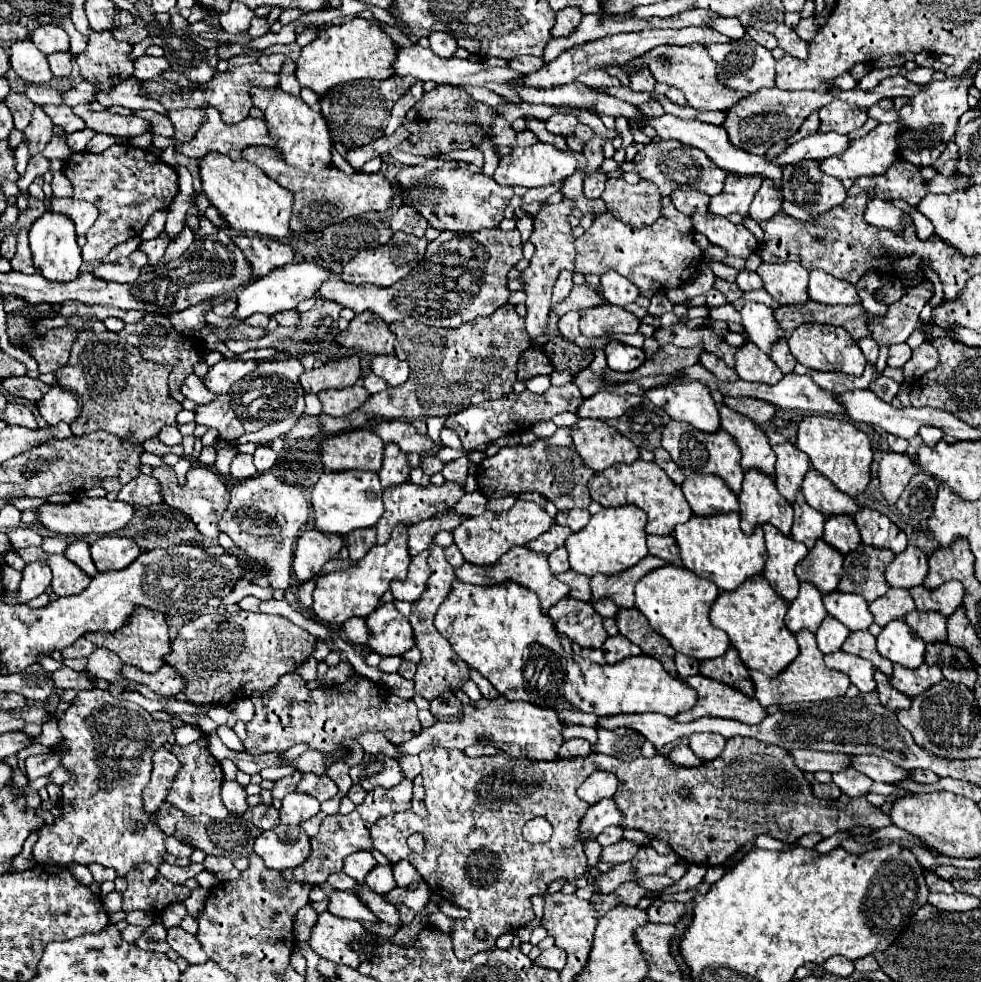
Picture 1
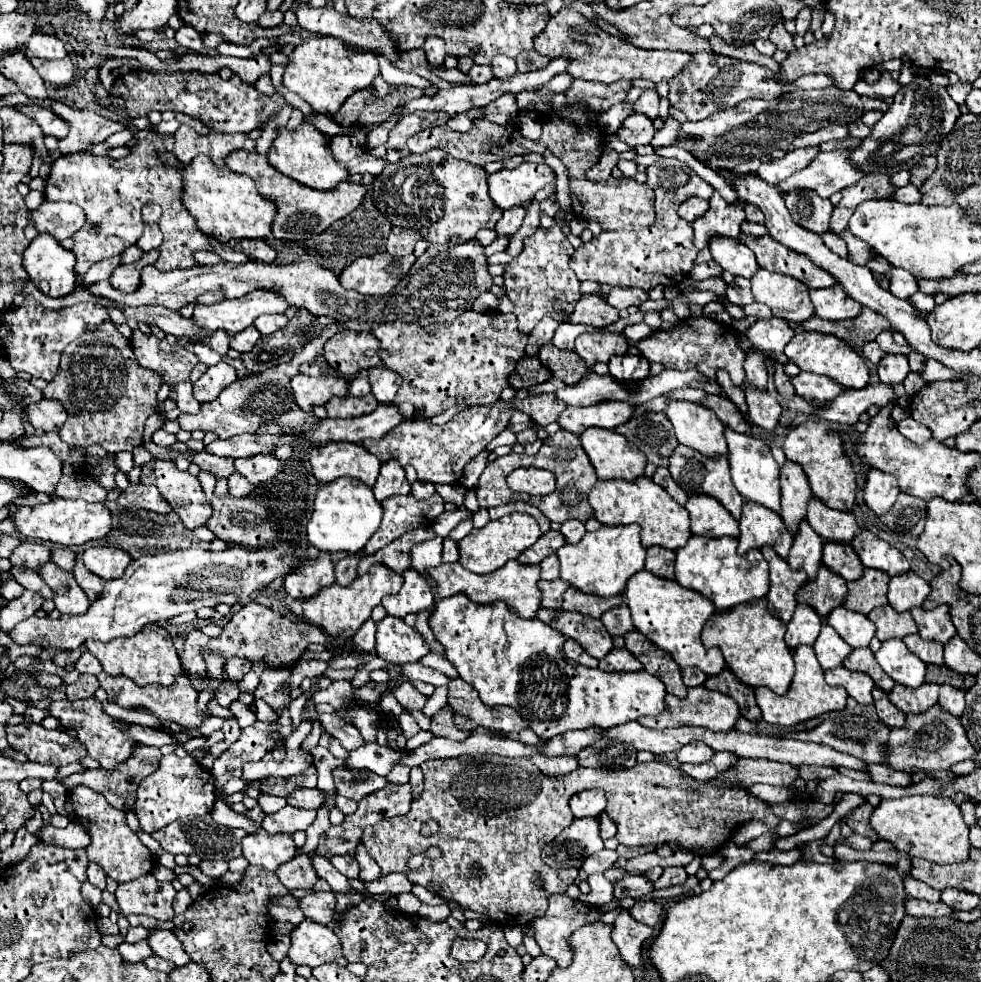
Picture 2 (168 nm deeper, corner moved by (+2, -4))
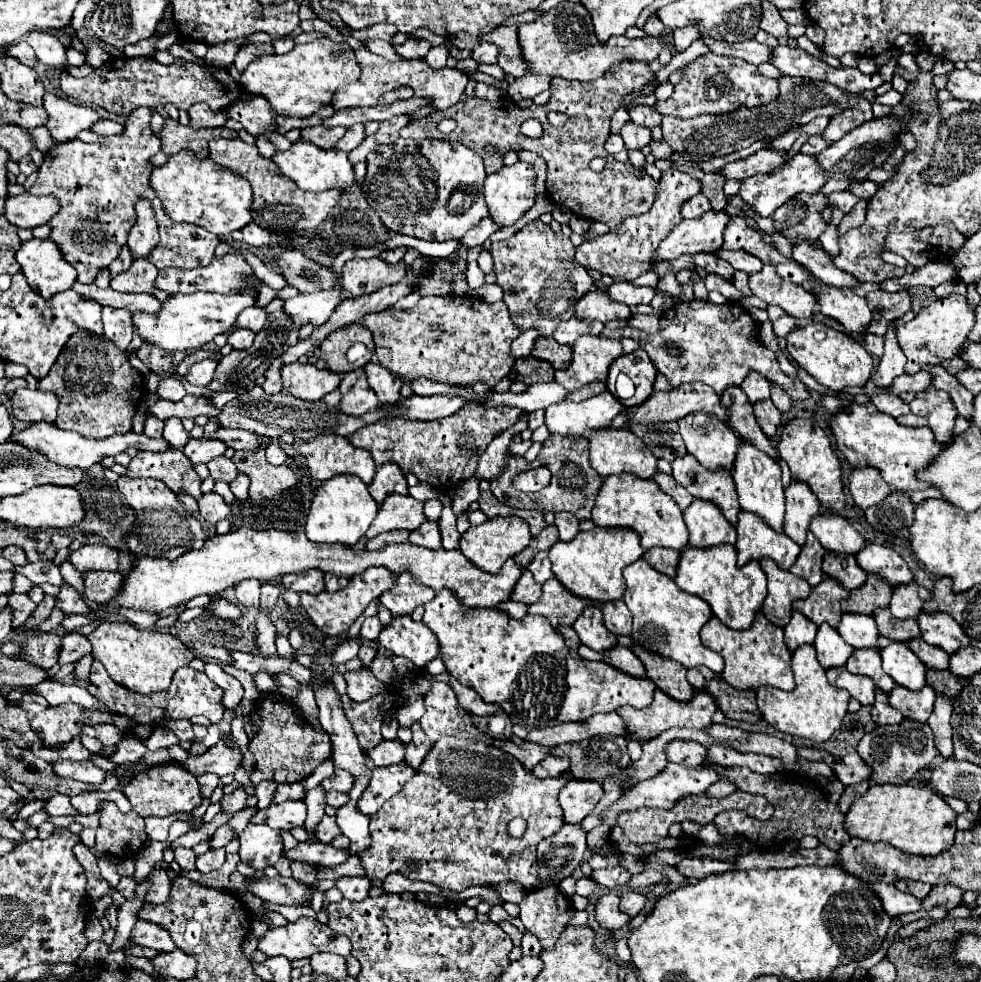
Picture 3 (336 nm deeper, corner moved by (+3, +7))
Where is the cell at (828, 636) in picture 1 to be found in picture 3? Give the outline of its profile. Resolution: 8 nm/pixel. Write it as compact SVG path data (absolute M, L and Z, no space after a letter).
M821 624L817 638L815 638L815 650L817 650L817 660L819 664L829 670L829 668L839 668L845 666L847 658L855 652L841 636L835 628L831 628L829 624Z

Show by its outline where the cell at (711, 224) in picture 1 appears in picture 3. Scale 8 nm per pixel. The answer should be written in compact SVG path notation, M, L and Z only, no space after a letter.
M717 250L715 252L719 258L727 260L735 270L741 270L745 274L755 274L763 268L763 262L747 252L723 252L723 250Z

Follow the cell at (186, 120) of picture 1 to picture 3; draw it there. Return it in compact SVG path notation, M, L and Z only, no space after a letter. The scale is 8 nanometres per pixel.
M193 104L193 108L189 108L189 116L191 128L223 128L227 122L225 112L213 112L207 104Z

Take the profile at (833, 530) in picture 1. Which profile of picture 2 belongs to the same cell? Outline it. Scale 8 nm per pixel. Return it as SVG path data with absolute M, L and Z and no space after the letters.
M824 543L824 557L822 563L844 577L846 581L854 581L862 575L862 563L850 543Z

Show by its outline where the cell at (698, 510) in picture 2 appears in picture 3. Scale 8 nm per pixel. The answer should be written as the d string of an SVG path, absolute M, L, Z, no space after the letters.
M693 500L693 504L683 512L689 530L689 546L711 548L719 544L735 546L735 528L725 520L723 512L705 500Z

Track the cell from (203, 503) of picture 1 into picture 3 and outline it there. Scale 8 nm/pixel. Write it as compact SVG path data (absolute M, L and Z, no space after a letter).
M167 450L167 452L139 452L135 458L131 458L131 464L127 466L129 478L153 478L167 484L169 490L175 494L189 494L193 498L199 498L201 492L201 478L195 472L193 464L189 464L189 458L179 450Z

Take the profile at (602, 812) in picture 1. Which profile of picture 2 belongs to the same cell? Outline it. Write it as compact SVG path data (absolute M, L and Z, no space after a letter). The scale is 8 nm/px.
M574 819L554 843L544 847L542 859L552 867L582 867L584 859L600 849L604 849L600 839L600 819Z

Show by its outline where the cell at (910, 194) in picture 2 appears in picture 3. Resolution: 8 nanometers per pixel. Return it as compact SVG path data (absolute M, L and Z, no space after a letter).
M863 180L863 182L853 184L849 190L855 192L855 196L861 198L861 200L869 200L869 198L877 192L877 188L879 188L879 184L875 184L875 182L871 182L871 180Z

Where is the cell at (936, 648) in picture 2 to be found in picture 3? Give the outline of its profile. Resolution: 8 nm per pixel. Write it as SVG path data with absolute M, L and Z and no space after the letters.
M921 638L909 640L907 646L921 658L921 662L923 662L927 668L933 668L933 670L945 670L945 668L949 666L949 656L947 656L941 648L933 648L933 646L925 644Z

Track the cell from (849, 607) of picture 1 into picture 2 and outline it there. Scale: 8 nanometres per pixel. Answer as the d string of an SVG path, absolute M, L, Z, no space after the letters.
M844 605L836 607L826 615L826 623L838 631L846 643L856 649L856 647L868 647L870 639L874 637L874 623L866 615L858 615L856 611L846 611Z

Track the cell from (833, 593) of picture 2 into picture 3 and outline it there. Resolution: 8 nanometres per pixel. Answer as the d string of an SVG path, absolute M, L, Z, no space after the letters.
M825 578L817 588L811 590L811 596L807 600L797 600L793 602L793 608L807 616L811 622L819 624L829 624L837 628L841 620L841 600L847 600L849 592L835 584L835 580Z

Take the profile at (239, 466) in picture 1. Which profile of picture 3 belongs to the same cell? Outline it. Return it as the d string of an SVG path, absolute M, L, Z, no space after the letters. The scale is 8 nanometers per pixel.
M239 474L231 484L231 492L235 494L235 498L237 498L237 502L247 502L247 490L249 490L249 478L245 476L245 474Z

